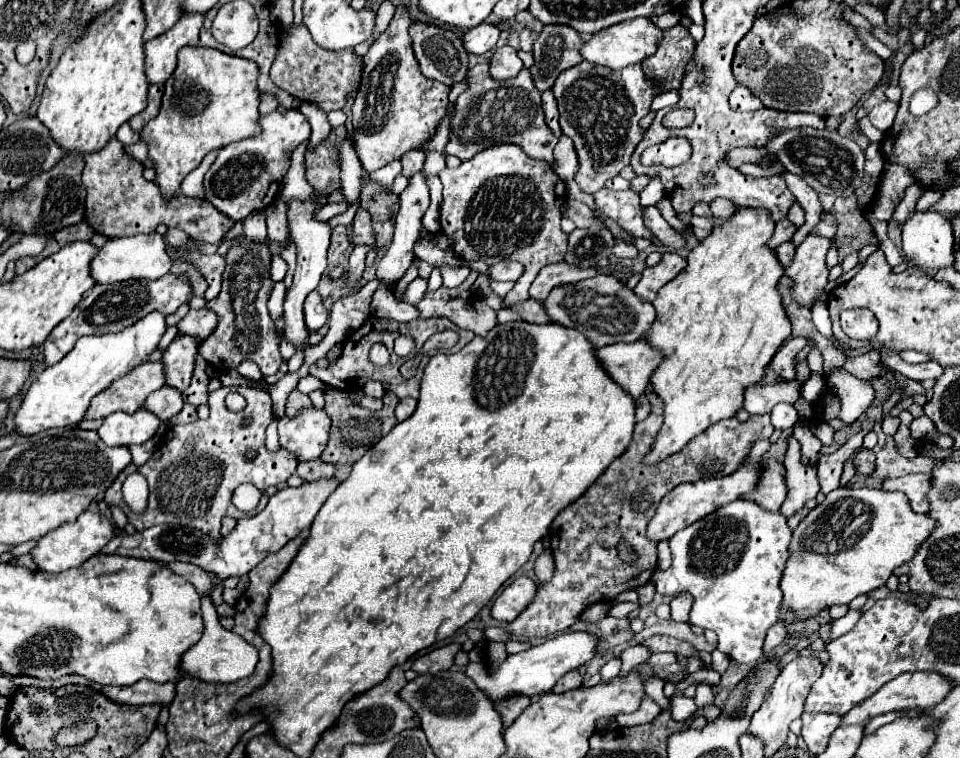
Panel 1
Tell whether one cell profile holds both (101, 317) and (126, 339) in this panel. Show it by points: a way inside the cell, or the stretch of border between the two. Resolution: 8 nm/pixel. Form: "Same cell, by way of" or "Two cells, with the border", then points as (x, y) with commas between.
Two cells, with the border (75, 347), (76, 341), (81, 336), (120, 332), (123, 328), (137, 323), (137, 320), (148, 316), (149, 312), (154, 311)

